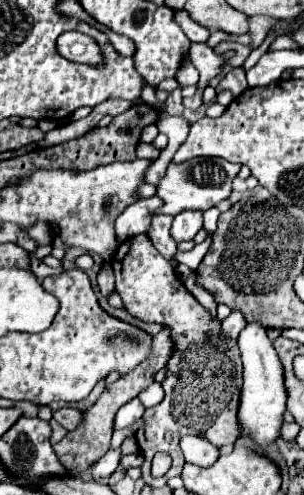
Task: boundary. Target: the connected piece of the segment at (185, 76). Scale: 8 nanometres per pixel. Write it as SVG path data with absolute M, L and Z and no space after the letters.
M186 64L186 68L182 68L182 76L178 76L178 82L182 86L190 86L198 82L198 70L192 64Z

